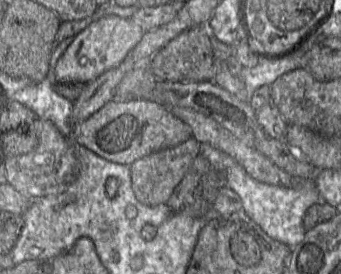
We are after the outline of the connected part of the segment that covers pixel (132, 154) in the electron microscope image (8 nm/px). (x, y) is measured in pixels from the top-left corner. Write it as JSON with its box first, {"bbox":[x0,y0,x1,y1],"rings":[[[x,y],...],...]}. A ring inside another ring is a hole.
{"bbox":[72,99,192,166],"rings":[[[113,99],[78,125],[72,139],[110,162],[130,166],[153,152],[176,146],[192,137],[191,128],[157,102],[141,99]]]}

